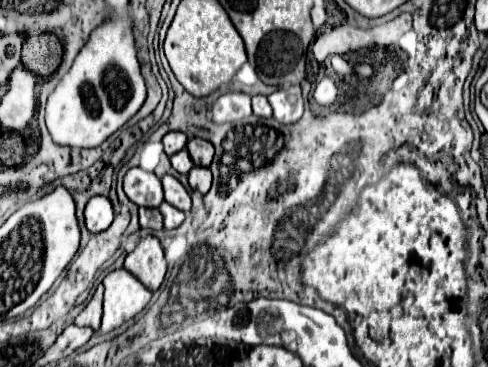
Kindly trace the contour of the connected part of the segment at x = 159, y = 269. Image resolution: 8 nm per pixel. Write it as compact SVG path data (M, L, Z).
M146 236L126 256L124 268L132 272L148 290L158 290L166 275L166 260L156 236Z

